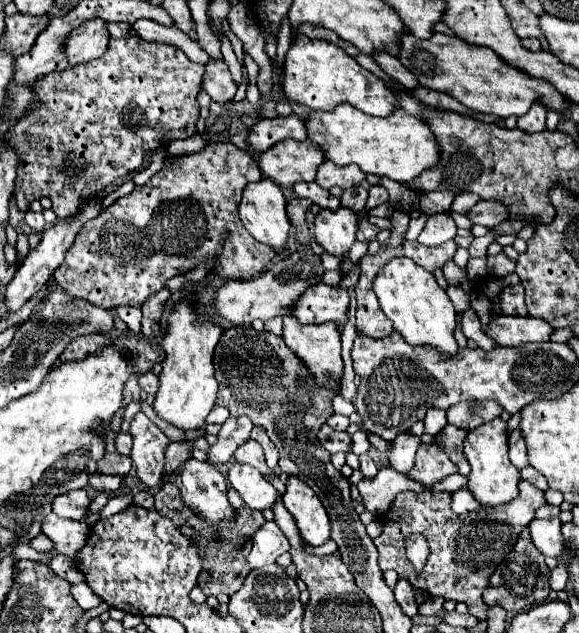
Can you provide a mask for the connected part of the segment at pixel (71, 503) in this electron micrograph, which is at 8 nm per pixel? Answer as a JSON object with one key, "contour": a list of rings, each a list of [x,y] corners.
{"contour":[[[71,490],[71,492],[65,492],[61,496],[55,496],[55,500],[51,504],[51,510],[61,518],[81,520],[89,502],[91,500],[89,500],[85,490]]]}

